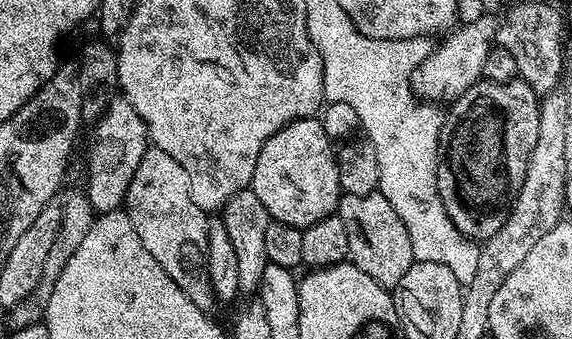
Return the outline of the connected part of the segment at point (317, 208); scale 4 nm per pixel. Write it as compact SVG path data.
M317 117L298 118L271 136L260 148L260 156L256 156L256 168L250 186L256 196L260 196L260 204L268 208L271 219L276 222L305 228L316 224L316 220L324 220L329 214L335 213L342 185L338 175L336 146L325 134L321 121Z

